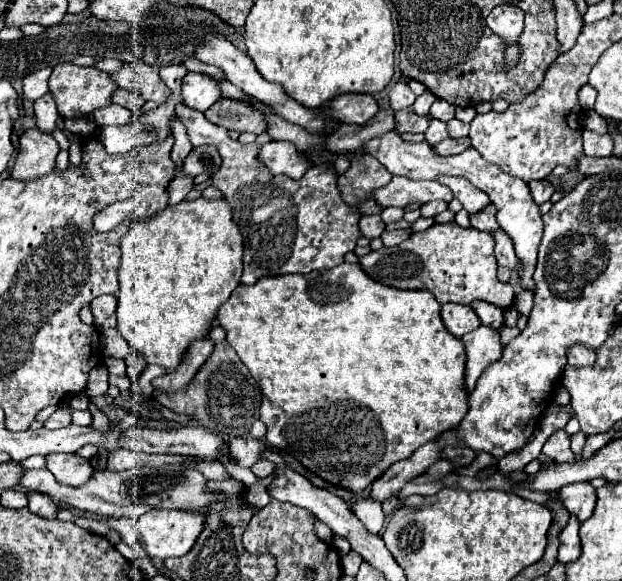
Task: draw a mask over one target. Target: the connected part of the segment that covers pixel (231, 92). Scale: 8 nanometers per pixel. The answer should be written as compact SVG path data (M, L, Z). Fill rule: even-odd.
M219 81L221 85L221 91L223 91L223 97L229 97L229 99L245 99L245 93L241 93L231 81Z

